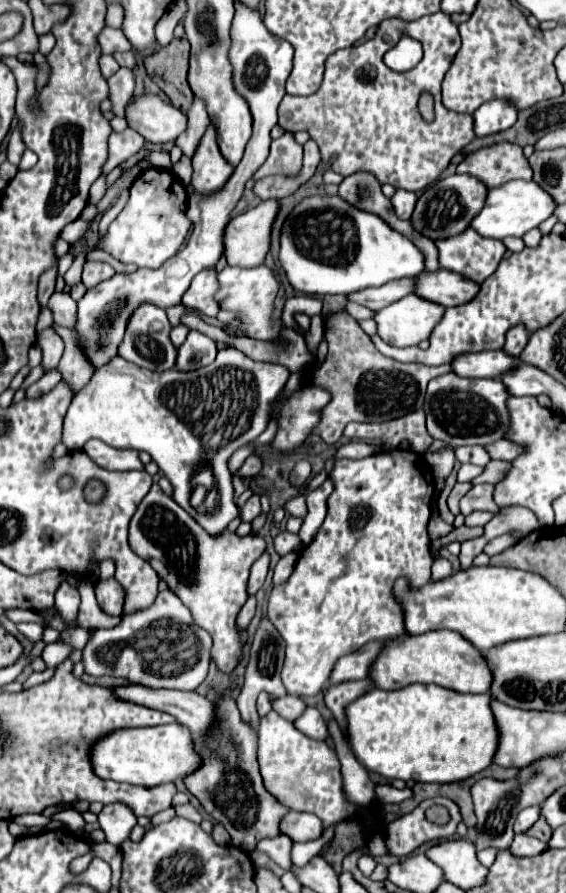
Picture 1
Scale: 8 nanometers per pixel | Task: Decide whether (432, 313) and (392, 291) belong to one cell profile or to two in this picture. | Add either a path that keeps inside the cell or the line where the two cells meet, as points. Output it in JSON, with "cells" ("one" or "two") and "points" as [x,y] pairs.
{"cells":"two","points":[[376,313],[407,296],[417,293]]}

